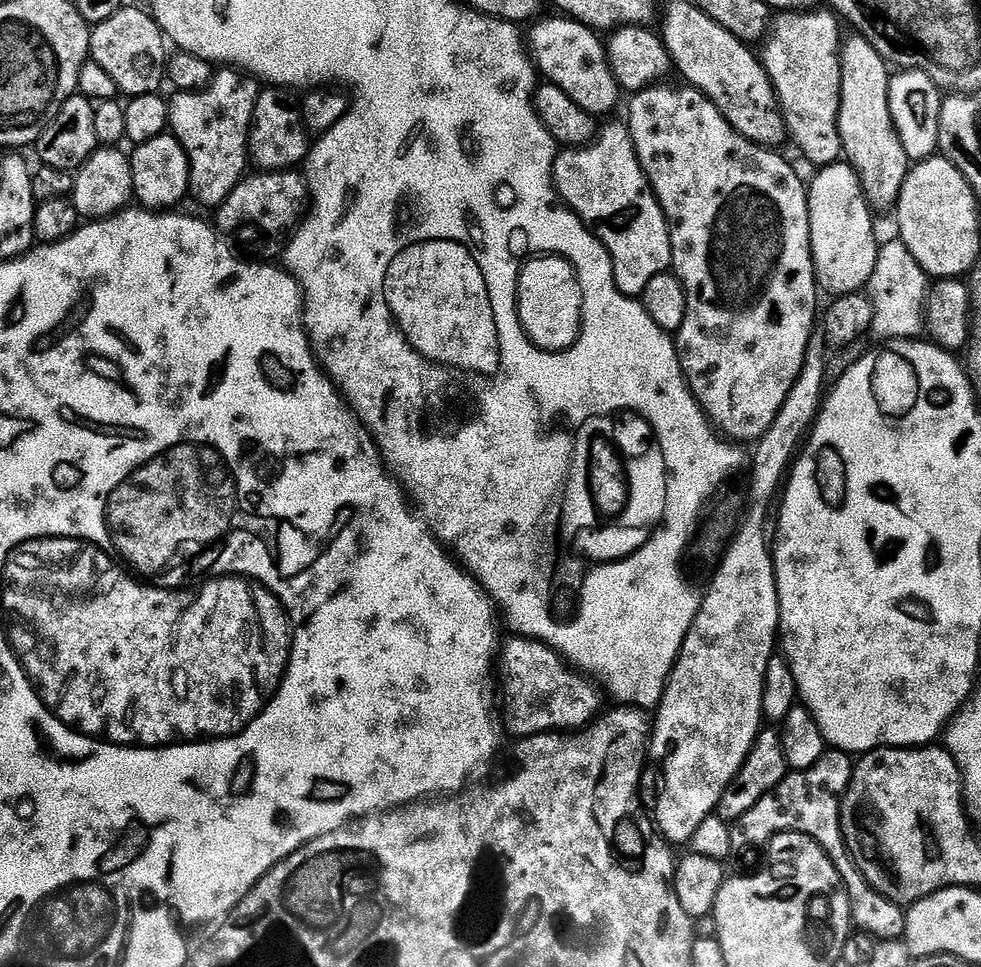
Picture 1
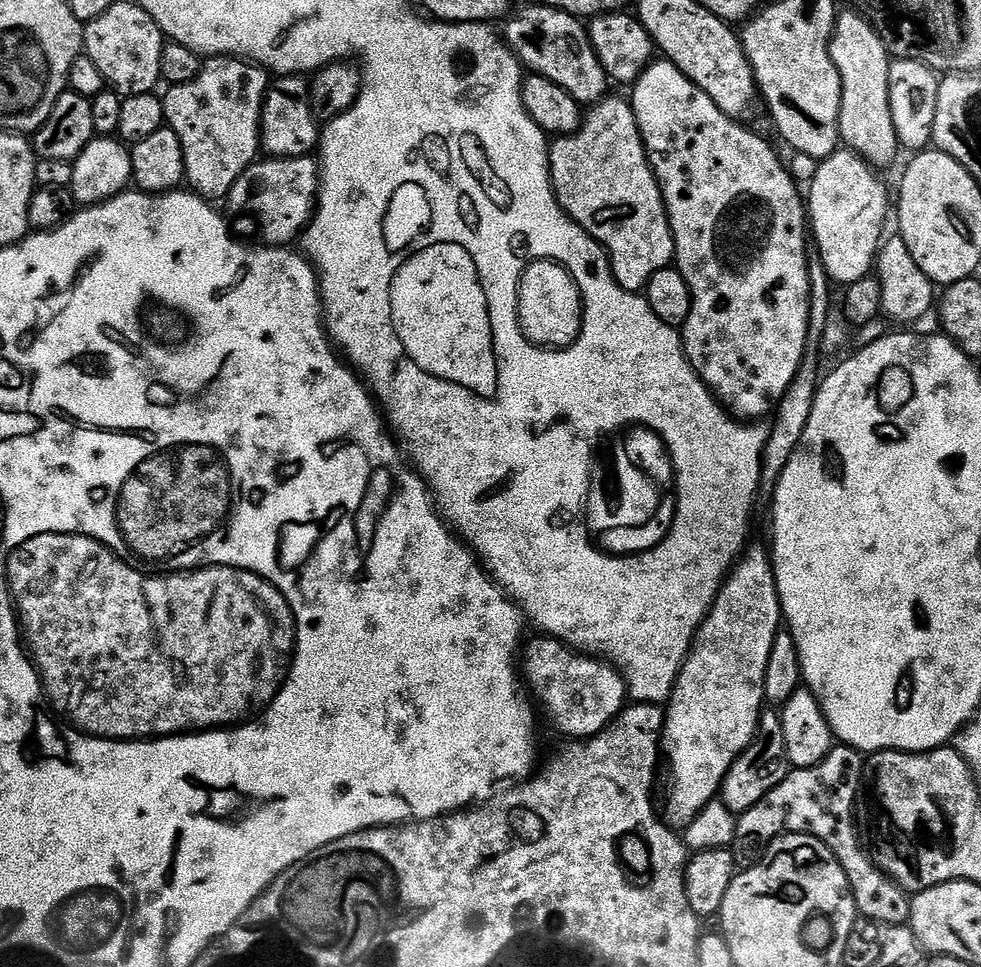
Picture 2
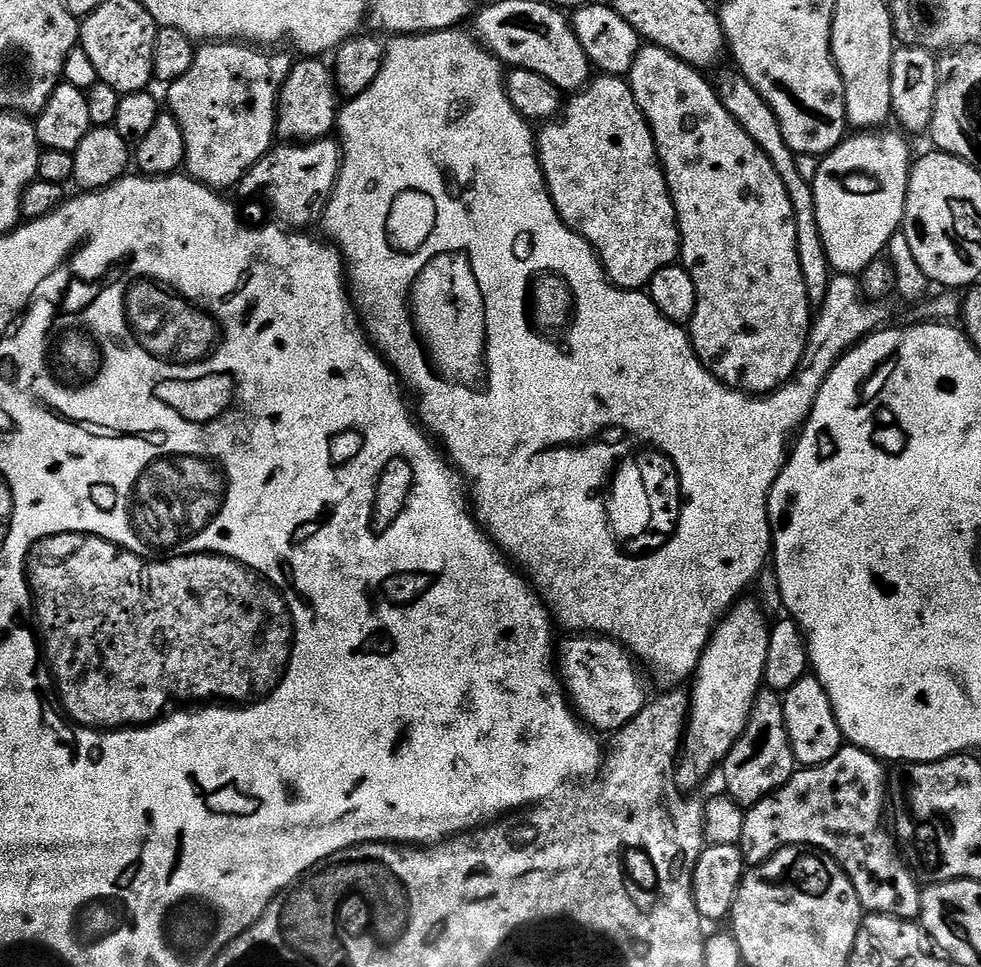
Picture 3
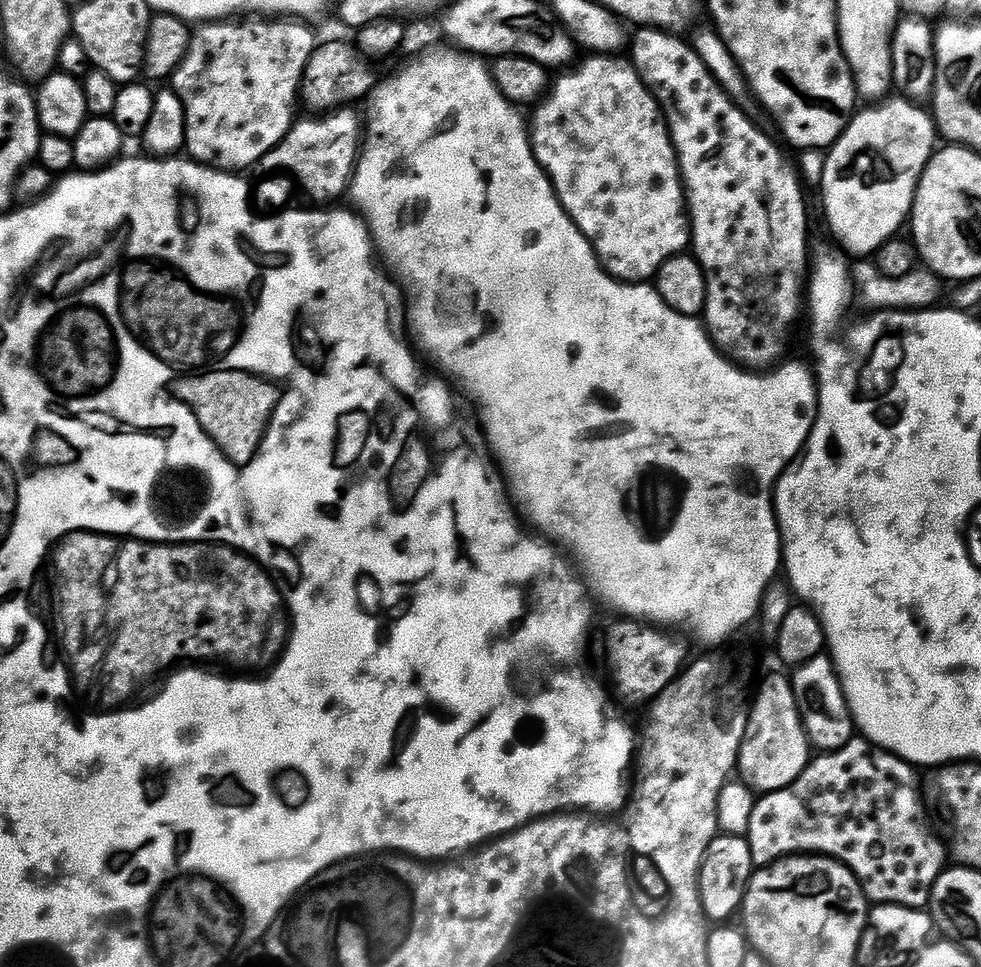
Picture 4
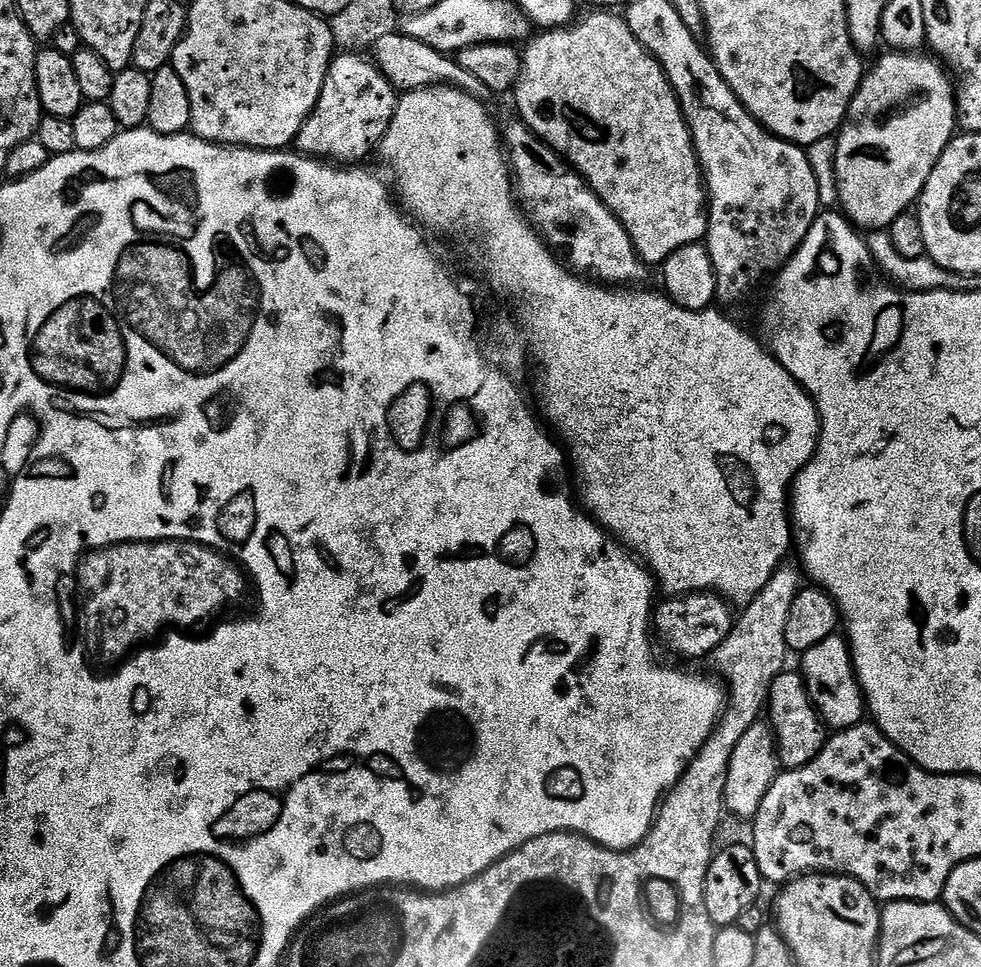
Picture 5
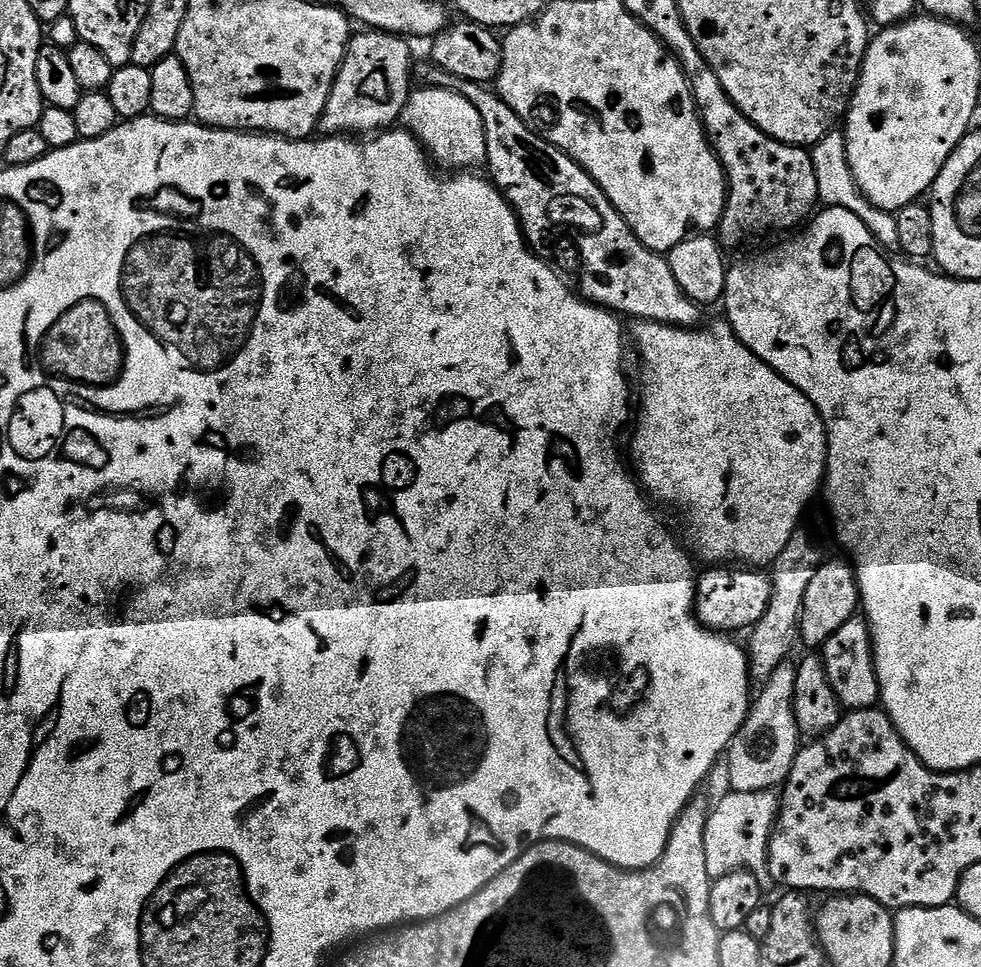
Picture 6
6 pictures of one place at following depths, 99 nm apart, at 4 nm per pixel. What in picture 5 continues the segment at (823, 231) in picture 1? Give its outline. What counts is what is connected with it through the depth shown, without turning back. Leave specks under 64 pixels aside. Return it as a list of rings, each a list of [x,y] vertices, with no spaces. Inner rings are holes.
[[[895,50],[887,54],[889,56],[882,57],[873,68],[871,65],[867,69],[852,105],[848,107],[848,119],[835,137],[836,199],[843,215],[860,230],[887,229],[894,218],[909,211],[919,201],[920,192],[938,158],[942,158],[946,146],[958,132],[953,77],[931,55]]]

